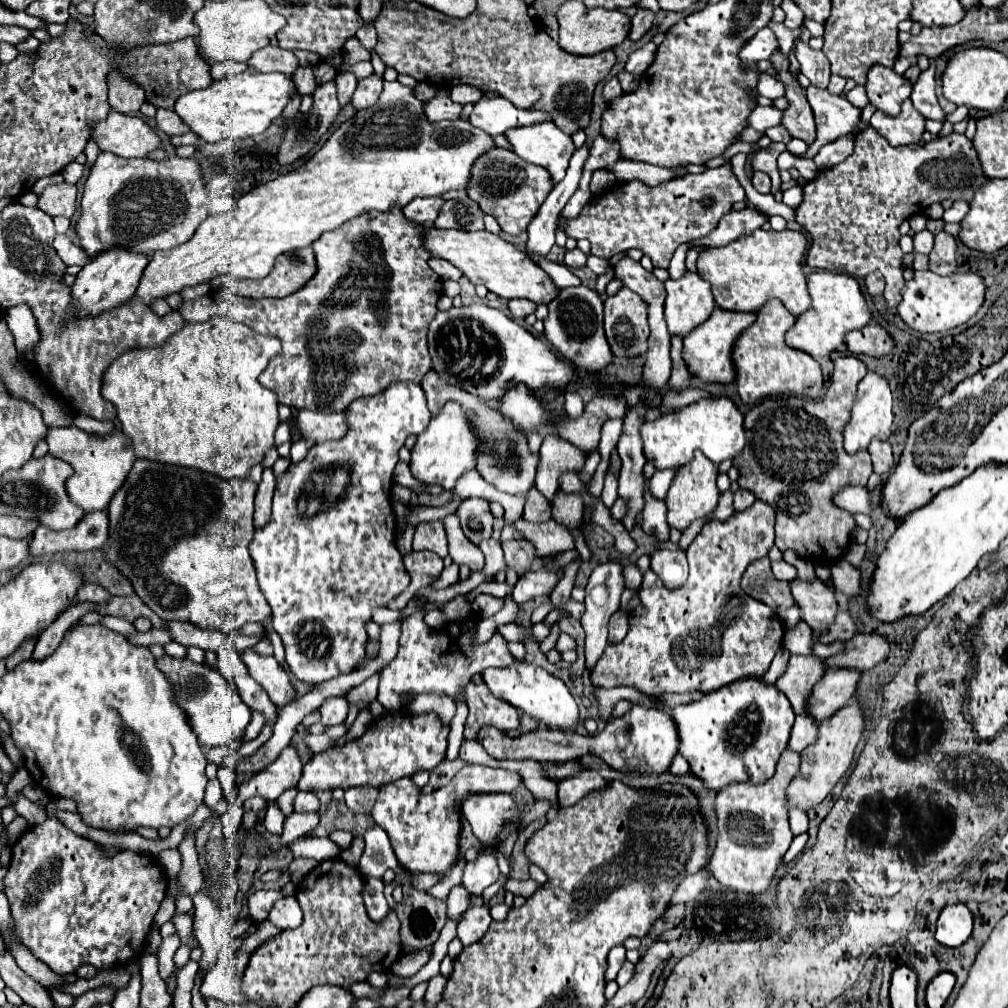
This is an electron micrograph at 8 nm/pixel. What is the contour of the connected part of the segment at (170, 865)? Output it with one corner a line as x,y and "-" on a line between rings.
175,849
175,851
163,851
157,859
159,859
159,865
163,867
163,871
165,871
167,877
175,877
181,871
181,867
183,867
179,849

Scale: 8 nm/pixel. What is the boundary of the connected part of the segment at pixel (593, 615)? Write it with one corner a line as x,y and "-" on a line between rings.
613,561
611,565
597,565
595,571
591,573
587,587
585,587
585,615
581,619
583,629
587,633
585,639
585,659
587,659
587,669
591,669
595,665
595,661
601,657
605,645
607,645
607,621
609,617
619,609
619,597
623,591
625,583
623,583
623,575
621,575
621,565
617,561

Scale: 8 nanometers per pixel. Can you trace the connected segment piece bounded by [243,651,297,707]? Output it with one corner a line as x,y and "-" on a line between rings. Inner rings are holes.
245,651
243,661
249,675
269,693
277,707
283,707
297,699
297,689
287,669
275,661
275,657
259,657
255,651

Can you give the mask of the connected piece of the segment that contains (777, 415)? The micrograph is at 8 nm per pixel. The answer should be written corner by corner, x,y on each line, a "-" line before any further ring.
843,355
835,359
835,375
831,377
831,385
827,395
819,401
803,399
803,397
787,397
787,399
765,399
745,415
745,435
747,443
739,455
733,457
733,465
739,469
739,487
755,493
757,499
771,503
777,513
775,523
775,545
781,551
795,551
799,557
809,559
813,563
825,561
827,565
839,561
849,545
851,535
857,527
853,515
845,509
839,509
833,503
833,495
841,491
845,485
867,485
871,475
871,459
869,461
853,461
843,447
843,429
849,423
851,407
857,395
857,383
867,373
867,367
855,355

